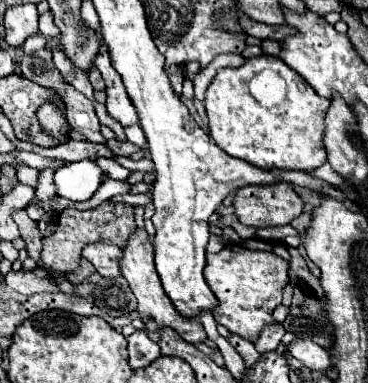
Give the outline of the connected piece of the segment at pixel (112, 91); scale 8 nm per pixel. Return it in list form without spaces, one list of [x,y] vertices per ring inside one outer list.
[[[103,50],[97,60],[95,60],[95,68],[101,72],[105,84],[107,84],[107,112],[109,116],[113,116],[123,128],[127,126],[133,126],[133,124],[139,124],[139,116],[137,116],[137,110],[125,90],[125,84],[119,76],[119,72],[113,68],[111,64],[111,56],[107,50]]]

